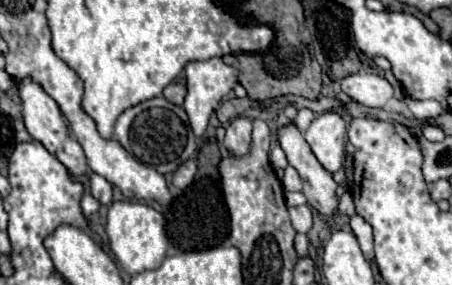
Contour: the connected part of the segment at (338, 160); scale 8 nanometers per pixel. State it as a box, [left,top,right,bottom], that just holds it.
[304,111,346,171]

